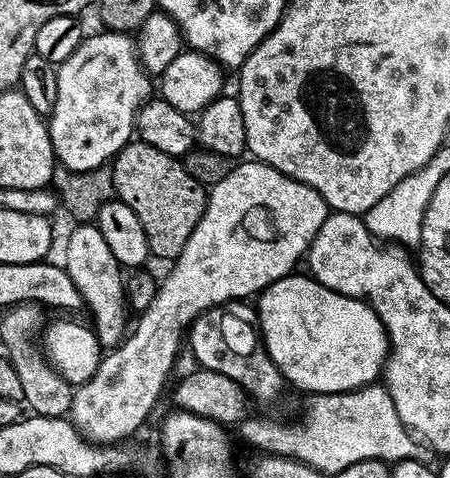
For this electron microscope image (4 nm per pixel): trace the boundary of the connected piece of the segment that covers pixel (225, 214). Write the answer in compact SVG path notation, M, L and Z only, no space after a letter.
M248 161L249 163L238 162L234 166L231 173L227 173L227 177L223 177L223 181L219 181L215 186L208 188L208 199L206 201L205 212L199 219L199 223L195 226L194 232L188 238L187 243L183 247L183 251L179 253L173 267L158 282L157 292L155 293L155 301L151 301L151 305L147 305L147 309L140 312L136 316L137 328L130 330L125 338L117 344L116 347L106 350L101 357L99 369L95 369L95 373L90 379L80 384L73 392L73 404L69 410L71 422L86 439L102 445L115 445L120 441L125 441L128 435L133 435L145 423L145 418L153 411L153 406L161 399L161 394L165 391L165 382L169 379L169 374L173 371L173 362L177 359L177 350L183 347L183 332L192 324L193 320L199 318L205 311L211 310L213 307L223 307L226 303L236 303L238 301L248 300L250 297L256 296L265 290L275 281L279 281L284 275L290 274L294 270L293 267L297 262L306 258L309 247L313 243L315 233L319 233L319 229L323 225L323 221L331 213L330 208L325 202L325 198L315 189L311 189L307 185L303 185L299 181L295 181L291 177L287 177L283 173L279 173L275 168L267 166L266 163L256 161Z

